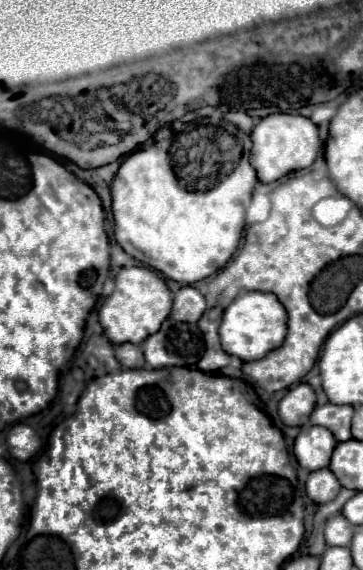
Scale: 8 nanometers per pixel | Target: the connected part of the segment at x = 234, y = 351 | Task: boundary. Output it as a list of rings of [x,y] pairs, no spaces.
[[[244,291],[224,309],[218,333],[222,349],[228,355],[238,357],[240,361],[258,361],[284,343],[288,333],[288,313],[274,293]]]

